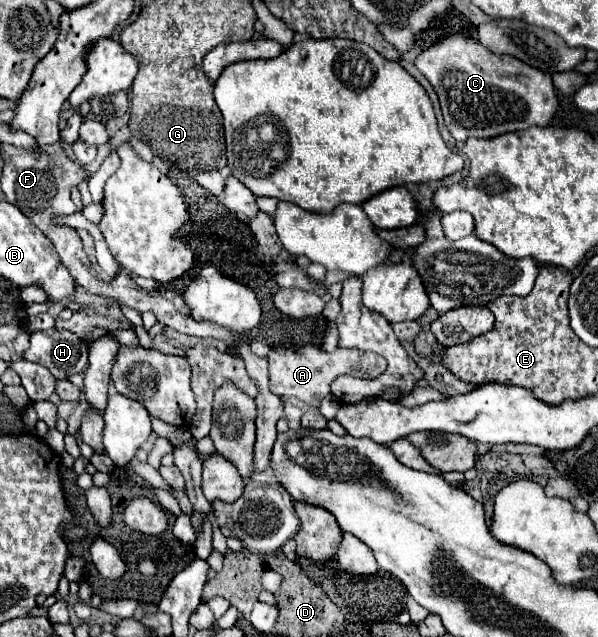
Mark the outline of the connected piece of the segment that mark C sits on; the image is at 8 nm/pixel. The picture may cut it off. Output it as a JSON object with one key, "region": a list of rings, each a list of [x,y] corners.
{"region":[[[460,34],[448,36],[416,58],[416,68],[434,86],[448,132],[456,142],[466,138],[494,138],[530,126],[548,126],[558,110],[552,76],[514,56],[488,52],[480,42]]]}

